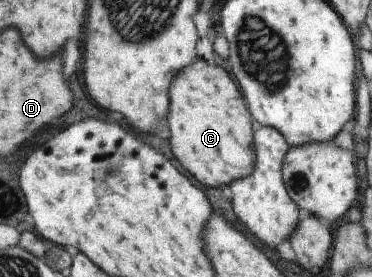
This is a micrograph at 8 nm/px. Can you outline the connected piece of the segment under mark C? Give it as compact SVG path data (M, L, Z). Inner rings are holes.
M205 59L198 60L191 68L175 77L171 86L171 106L168 113L169 139L172 154L180 164L204 186L221 188L230 186L239 178L247 178L255 172L257 148L254 131L256 123L249 112L246 100L237 88L235 80L221 66L211 66Z

